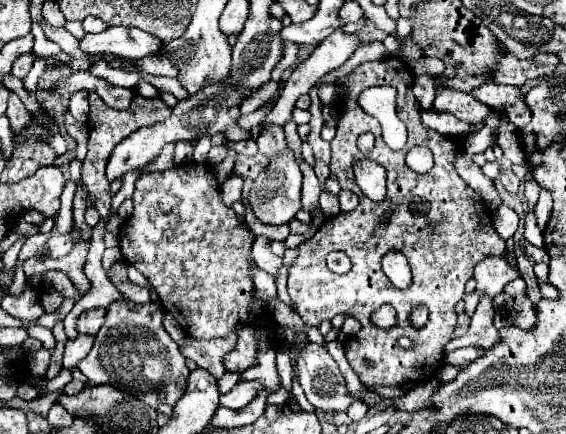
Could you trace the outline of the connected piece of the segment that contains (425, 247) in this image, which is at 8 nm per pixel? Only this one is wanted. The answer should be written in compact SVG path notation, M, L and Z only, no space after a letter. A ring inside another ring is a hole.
M382 59L382 61L372 61L372 63L362 63L358 65L350 75L346 76L346 79L340 81L342 87L348 89L348 101L344 103L344 107L340 109L340 119L338 119L338 131L336 131L336 137L332 139L332 163L330 163L330 171L336 175L336 179L340 181L342 189L350 189L354 191L358 197L360 197L360 207L356 207L352 213L348 215L336 215L332 219L326 219L320 229L314 233L312 239L308 239L306 243L298 245L298 259L296 263L290 267L290 277L288 277L288 295L290 295L290 301L292 301L292 309L300 315L300 319L308 325L308 327L318 327L322 321L326 319L332 319L340 313L344 315L350 315L354 319L358 319L362 323L362 329L352 337L352 343L350 343L350 337L344 339L344 353L346 353L346 359L348 363L352 365L352 369L356 371L356 375L360 377L360 381L366 385L366 387L374 387L374 385L404 385L404 383L418 383L418 381L426 381L426 379L432 379L434 377L434 371L442 365L442 353L444 353L444 345L452 339L452 333L454 333L454 323L456 323L456 313L454 313L454 305L463 299L464 287L468 283L468 279L472 277L474 273L474 265L478 261L482 261L484 257L490 257L490 255L500 255L500 257L506 257L508 255L508 249L506 249L506 241L494 231L492 227L492 215L486 213L486 203L476 195L476 191L456 173L452 161L458 153L458 141L456 139L450 139L450 137L440 137L440 133L432 131L432 129L426 129L422 123L420 123L420 105L416 101L416 97L412 95L412 75L408 71L408 67L404 67L406 63L402 63L400 59ZM388 85L394 87L398 91L398 117L406 123L408 127L408 143L404 149L400 151L392 151L384 141L382 141L382 129L380 129L380 123L364 113L364 109L358 105L358 97L365 89L373 86ZM364 131L370 131L374 133L376 137L376 145L370 153L362 153L358 147L356 147L356 139L364 133ZM414 145L424 145L424 147L430 147L430 151L434 153L434 167L432 171L424 173L424 175L418 175L414 173L412 169L408 169L406 165L406 153L414 147ZM362 159L370 159L370 161L376 161L380 163L384 169L386 169L386 175L388 175L388 199L390 201L384 201L384 203L374 203L370 201L368 197L364 197L364 193L360 191L360 187L356 185L354 181L354 171L350 171L358 161ZM380 215L390 215L388 221L384 221L384 225L380 227ZM330 251L344 251L350 261L352 261L352 269L350 273L346 275L336 275L332 273L328 267L326 267L326 255ZM388 251L400 251L408 261L410 261L410 267L412 267L412 285L408 289L396 289L390 279L384 275L382 271L382 257L388 253ZM382 303L390 303L396 313L398 313L398 325L394 329L378 329L376 325L370 323L370 313L374 309L378 309ZM416 307L428 307L430 311L430 319L428 323L422 327L422 329L414 329L412 323L410 323L410 311L416 309ZM398 337L410 337L414 339L414 349L412 351L406 351L406 349L400 349L396 345L396 339Z

